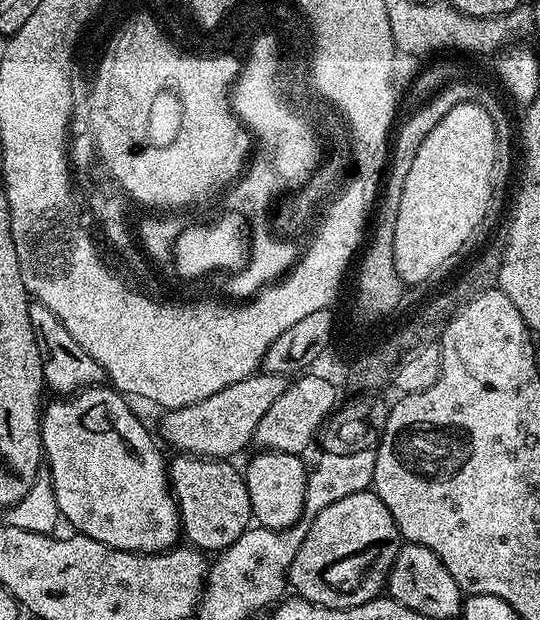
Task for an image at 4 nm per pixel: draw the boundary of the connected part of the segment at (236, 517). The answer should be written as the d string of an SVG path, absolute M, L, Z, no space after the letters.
M180 453L175 457L177 459L167 464L166 470L172 496L180 508L183 538L205 553L225 551L254 523L250 493L241 468L231 467L231 462L222 459L206 459L199 455Z

